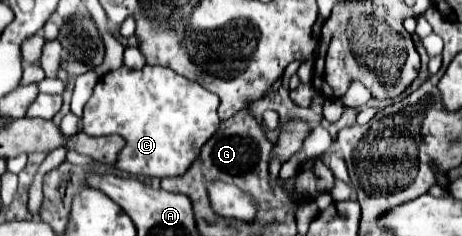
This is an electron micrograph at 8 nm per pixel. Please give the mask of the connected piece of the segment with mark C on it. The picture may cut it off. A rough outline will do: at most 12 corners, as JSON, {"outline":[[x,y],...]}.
{"outline":[[159,65],[99,79],[83,131],[121,135],[115,167],[179,177],[219,97]]}

